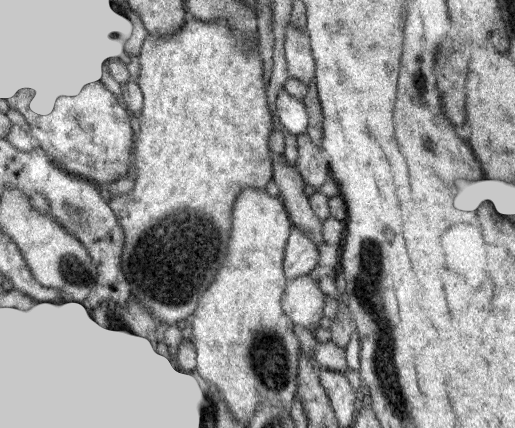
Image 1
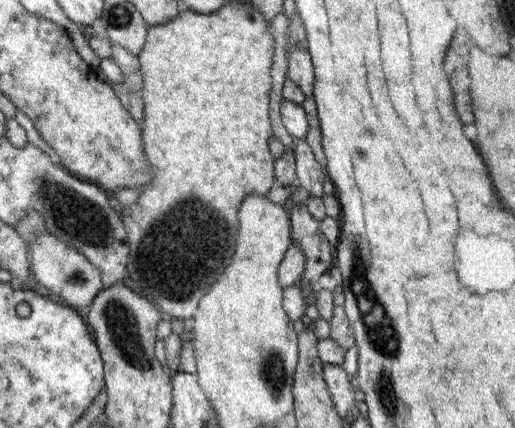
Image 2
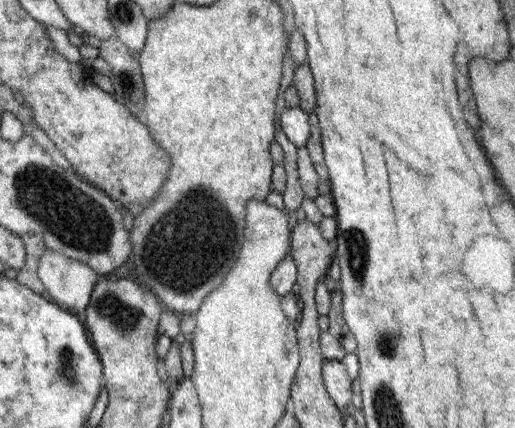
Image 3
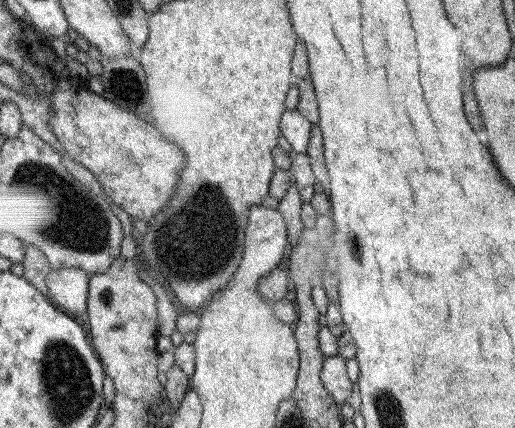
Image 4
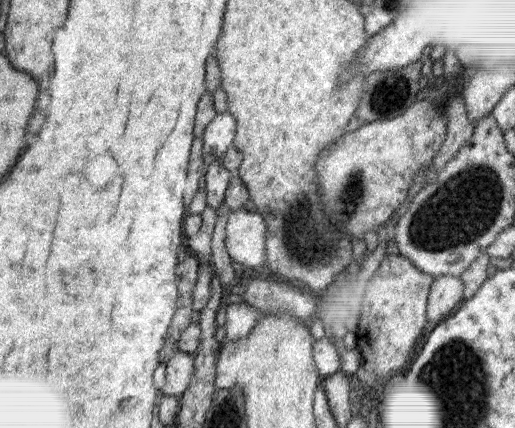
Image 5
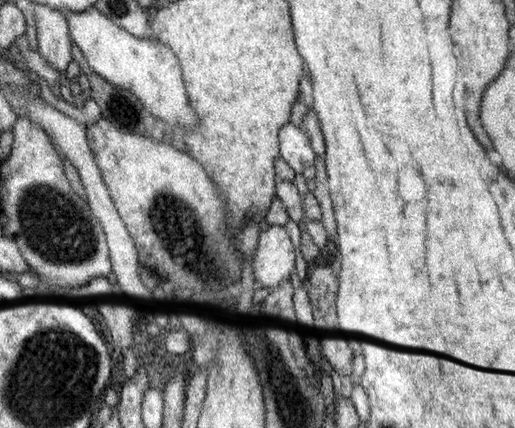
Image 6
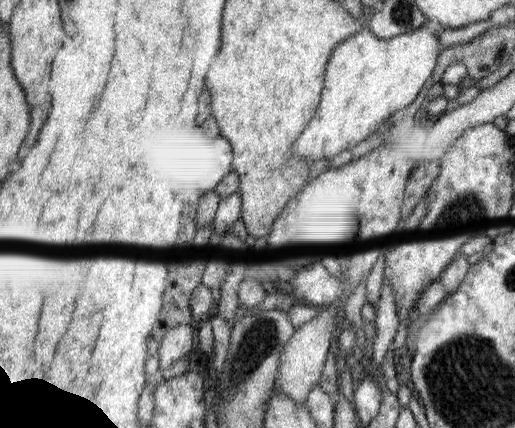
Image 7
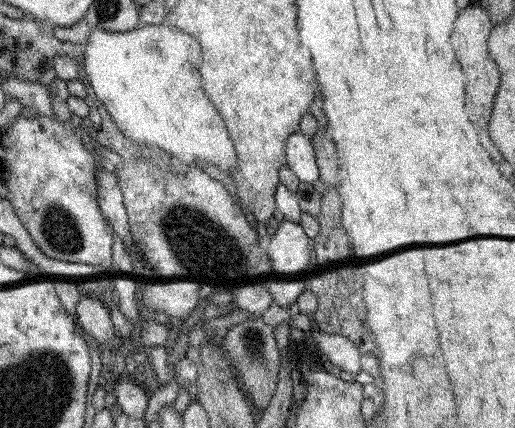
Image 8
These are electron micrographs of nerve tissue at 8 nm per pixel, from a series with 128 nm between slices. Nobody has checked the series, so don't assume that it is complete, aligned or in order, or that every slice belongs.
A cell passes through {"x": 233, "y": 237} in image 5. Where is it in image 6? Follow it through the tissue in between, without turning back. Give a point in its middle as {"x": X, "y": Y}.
{"x": 275, "y": 258}

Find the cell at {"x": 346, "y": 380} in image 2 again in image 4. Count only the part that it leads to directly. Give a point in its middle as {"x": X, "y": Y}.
{"x": 333, "y": 374}

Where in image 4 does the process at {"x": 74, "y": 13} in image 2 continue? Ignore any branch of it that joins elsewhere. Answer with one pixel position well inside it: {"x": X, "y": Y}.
{"x": 91, "y": 16}

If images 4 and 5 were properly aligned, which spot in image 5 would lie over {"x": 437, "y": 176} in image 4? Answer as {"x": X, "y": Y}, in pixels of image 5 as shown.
{"x": 77, "y": 176}

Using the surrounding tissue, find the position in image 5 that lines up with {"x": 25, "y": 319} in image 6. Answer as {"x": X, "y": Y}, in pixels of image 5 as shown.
{"x": 490, "y": 337}

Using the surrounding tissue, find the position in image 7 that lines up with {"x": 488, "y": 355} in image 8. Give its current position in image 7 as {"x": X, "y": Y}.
{"x": 25, "y": 350}

